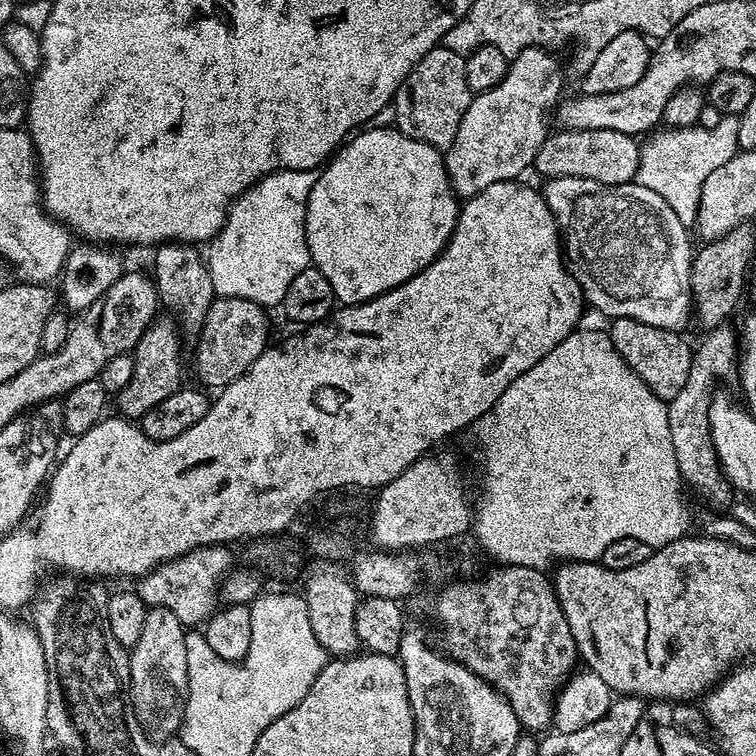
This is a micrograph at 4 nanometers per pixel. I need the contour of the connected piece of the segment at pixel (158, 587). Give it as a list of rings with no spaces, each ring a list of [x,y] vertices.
[[[224,546],[196,548],[139,577],[135,581],[134,590],[145,604],[170,610],[170,614],[175,614],[178,622],[185,626],[191,625],[191,620],[196,626],[203,625],[217,611],[216,596],[218,600],[222,592],[222,581],[233,571],[234,563],[232,564],[232,556],[228,551]]]

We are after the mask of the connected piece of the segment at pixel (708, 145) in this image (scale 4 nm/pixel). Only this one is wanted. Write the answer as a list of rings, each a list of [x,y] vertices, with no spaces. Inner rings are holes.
[[[723,116],[716,128],[710,130],[695,124],[688,128],[655,131],[649,137],[650,142],[641,145],[640,166],[636,171],[635,181],[661,195],[683,226],[693,227],[706,178],[739,151],[737,122],[738,118],[735,116]]]

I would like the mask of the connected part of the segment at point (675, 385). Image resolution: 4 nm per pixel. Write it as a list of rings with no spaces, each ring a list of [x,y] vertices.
[[[615,318],[611,321],[612,328],[607,329],[608,337],[614,342],[618,354],[654,390],[654,394],[665,402],[683,393],[686,382],[690,378],[693,349],[688,348],[686,341],[680,337],[679,331],[658,326],[646,326],[646,322],[638,322],[630,318]]]

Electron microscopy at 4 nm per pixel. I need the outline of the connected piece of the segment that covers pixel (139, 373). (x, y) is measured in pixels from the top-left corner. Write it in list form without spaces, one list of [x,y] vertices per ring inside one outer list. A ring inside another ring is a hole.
[[[157,315],[152,325],[145,330],[142,338],[136,343],[134,376],[118,394],[121,417],[145,416],[154,406],[158,406],[158,402],[170,398],[170,394],[174,394],[182,386],[182,380],[180,380],[180,340],[182,341],[182,336],[178,331],[177,321],[171,315],[168,316]]]

